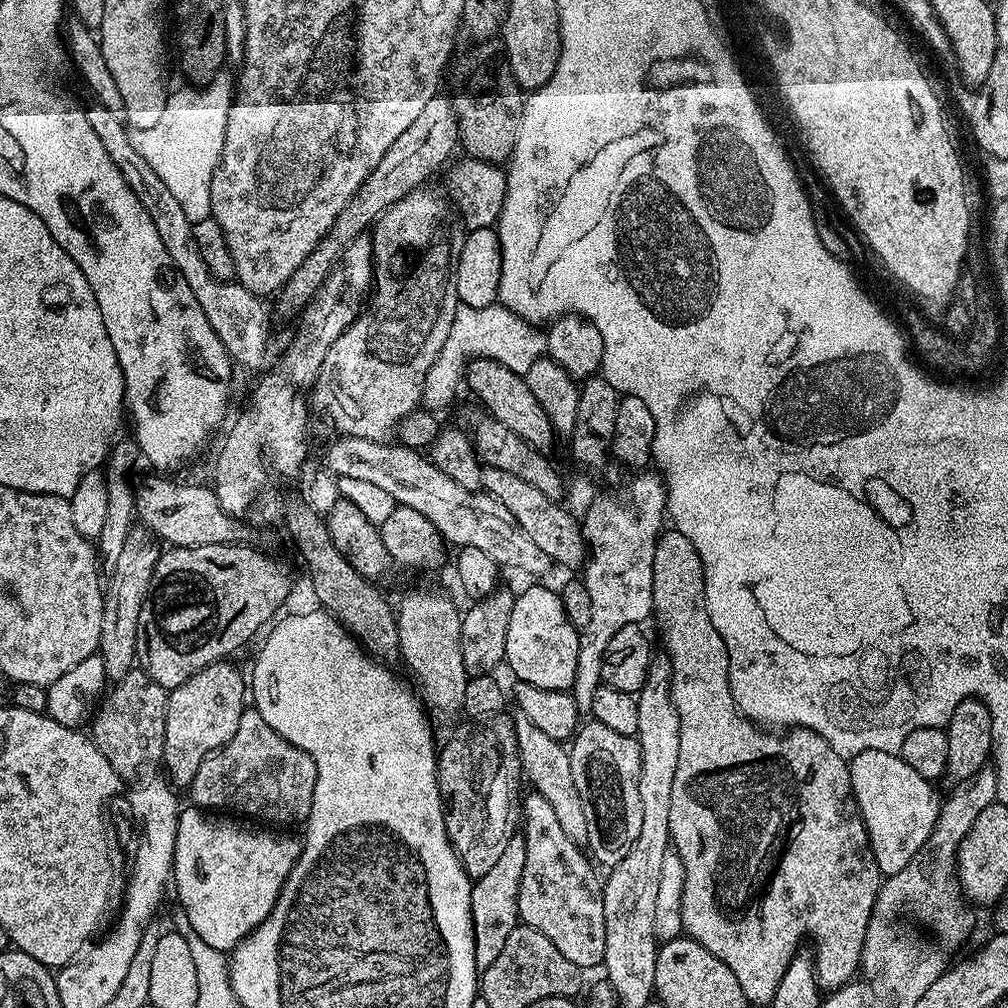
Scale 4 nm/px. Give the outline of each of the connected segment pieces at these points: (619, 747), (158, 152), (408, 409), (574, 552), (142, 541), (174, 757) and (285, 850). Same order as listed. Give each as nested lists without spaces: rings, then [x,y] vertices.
[[[588,722],[572,737],[568,757],[578,794],[582,794],[582,806],[586,806],[586,848],[591,859],[597,865],[605,866],[622,862],[622,858],[630,854],[630,846],[634,846],[638,830],[642,830],[642,802],[638,798],[639,739]]]
[[[220,78],[213,79],[208,86],[212,88],[205,92],[200,86],[188,87],[192,88],[180,88],[177,92],[175,89],[168,97],[166,110],[162,110],[162,119],[155,126],[150,126],[150,130],[133,131],[131,141],[134,149],[150,164],[195,224],[209,219],[211,215],[210,182],[222,158],[224,127],[234,92],[224,88]]]
[[[440,260],[418,261],[416,269],[405,278],[404,288],[410,298],[404,312],[392,300],[376,304],[372,309],[369,307],[329,346],[320,371],[315,373],[315,384],[310,392],[311,403],[315,407],[317,404],[332,419],[337,433],[383,441],[391,428],[393,431],[421,407],[426,376],[450,334],[458,299],[456,288],[448,277],[448,268]]]
[[[485,467],[480,473],[480,483],[483,491],[498,502],[502,502],[502,506],[506,506],[510,514],[514,514],[518,526],[526,530],[526,534],[530,534],[534,546],[541,548],[552,559],[553,565],[560,567],[561,564],[564,568],[583,569],[589,557],[588,543],[584,540],[584,529],[581,521],[577,517],[575,520],[563,508],[563,503],[546,498],[538,490],[534,490],[534,486],[522,482],[522,478],[514,478],[514,474],[506,474],[506,470]]]
[[[143,526],[131,529],[122,554],[119,555],[115,565],[110,568],[112,586],[106,590],[104,604],[104,621],[98,654],[106,666],[109,681],[119,682],[133,671],[136,659],[136,635],[138,634],[138,618],[142,606],[152,589],[152,579],[156,564],[160,560],[162,544],[156,536]]]
[[[223,659],[217,664],[206,666],[182,686],[168,692],[162,764],[165,769],[168,767],[167,779],[177,789],[187,789],[204,759],[234,738],[234,730],[238,730],[238,718],[242,718],[246,711],[245,677],[243,680],[239,670],[228,663],[232,662]]]
[[[195,806],[185,807],[183,811],[181,811],[180,821],[178,822],[178,834],[176,835],[176,845],[174,846],[174,866],[172,867],[174,892],[176,888],[177,894],[180,895],[179,907],[190,918],[190,926],[194,926],[198,938],[202,938],[202,942],[206,942],[206,946],[214,946],[214,950],[228,954],[231,953],[236,945],[244,941],[244,939],[270,914],[270,910],[276,904],[277,898],[280,897],[280,888],[286,882],[290,870],[296,864],[296,859],[300,856],[302,844],[297,837],[295,840],[294,837],[288,836],[292,834],[277,834],[275,831],[269,830],[264,826],[252,826],[256,828],[247,828],[247,826],[244,825],[247,823],[241,822],[239,819],[220,818],[224,820],[215,820],[212,816],[215,815],[205,814],[201,809]]]

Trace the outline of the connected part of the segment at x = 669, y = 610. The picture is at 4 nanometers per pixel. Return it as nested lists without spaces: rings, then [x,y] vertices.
[[[668,530],[656,541],[654,554],[654,586],[652,587],[652,610],[654,620],[660,623],[660,632],[664,635],[664,648],[670,665],[670,683],[672,686],[672,701],[678,710],[680,737],[678,738],[678,770],[674,770],[674,791],[670,794],[670,834],[671,847],[682,858],[682,866],[686,870],[686,882],[682,890],[682,922],[687,939],[698,942],[714,954],[730,970],[734,970],[734,978],[738,978],[738,986],[742,986],[744,996],[753,1005],[771,1005],[778,982],[782,982],[782,974],[790,966],[790,962],[801,951],[800,943],[809,936],[816,947],[814,955],[814,971],[816,983],[824,990],[835,990],[844,984],[853,983],[854,977],[860,972],[862,946],[866,942],[866,930],[874,910],[874,902],[880,893],[882,875],[878,862],[875,861],[874,850],[871,848],[871,838],[864,824],[863,814],[856,802],[851,786],[851,770],[849,761],[839,756],[830,742],[817,732],[808,728],[793,727],[785,736],[775,736],[772,732],[763,732],[763,727],[757,726],[736,707],[730,682],[728,681],[728,651],[722,642],[722,634],[714,630],[714,622],[710,622],[710,614],[704,597],[704,571],[698,550],[680,532]]]

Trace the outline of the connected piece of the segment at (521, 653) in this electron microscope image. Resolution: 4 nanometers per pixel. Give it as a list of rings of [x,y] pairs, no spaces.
[[[555,587],[528,588],[513,599],[510,626],[506,626],[504,660],[519,683],[538,686],[538,690],[569,691],[578,670],[579,645],[580,632],[566,618]]]

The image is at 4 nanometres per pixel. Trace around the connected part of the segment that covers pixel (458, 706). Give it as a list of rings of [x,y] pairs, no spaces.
[[[420,588],[412,592],[396,612],[396,629],[400,646],[399,655],[404,655],[410,671],[416,675],[415,687],[437,725],[452,724],[461,719],[466,698],[466,686],[469,682],[468,671],[464,669],[462,642],[460,641],[460,622],[462,616],[452,605],[448,596],[440,592],[431,592]]]

